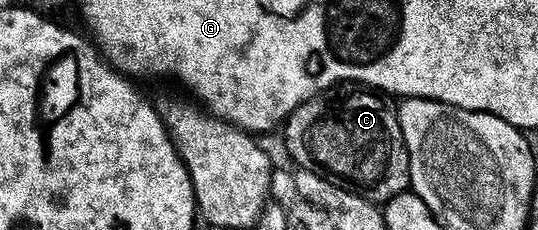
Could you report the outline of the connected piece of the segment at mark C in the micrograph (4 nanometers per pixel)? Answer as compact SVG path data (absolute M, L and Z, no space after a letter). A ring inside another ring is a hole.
M343 82L328 88L323 95L309 98L294 108L282 125L282 132L288 154L299 163L302 171L312 172L337 186L349 188L371 204L382 206L397 194L408 191L411 182L409 154L401 134L399 109L390 95L377 88L354 82Z

